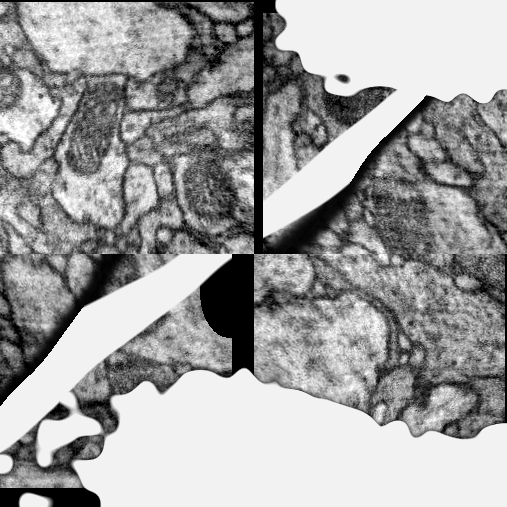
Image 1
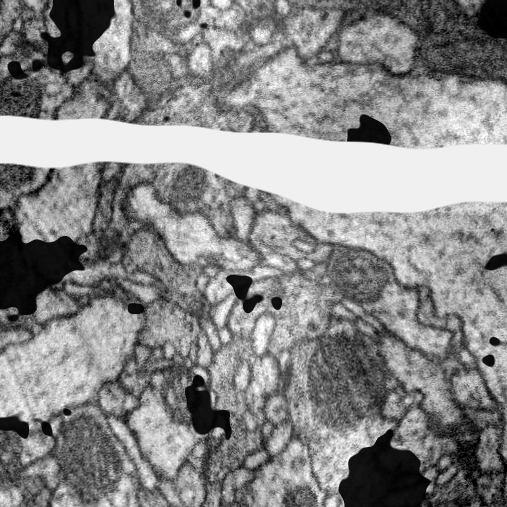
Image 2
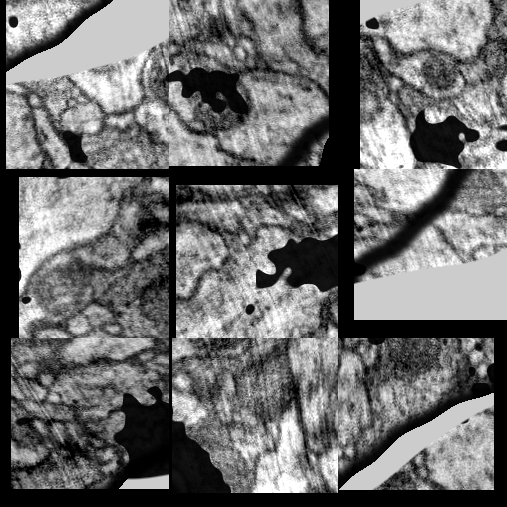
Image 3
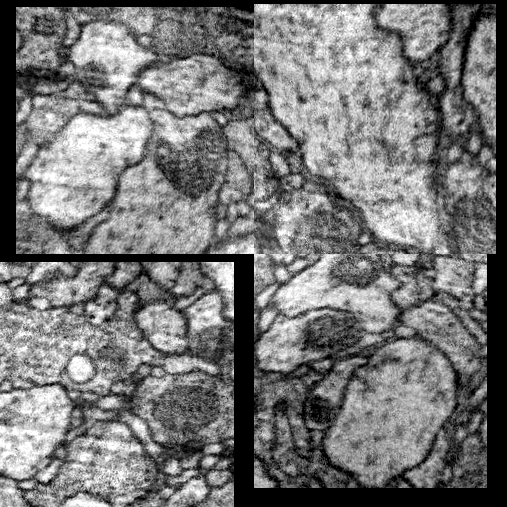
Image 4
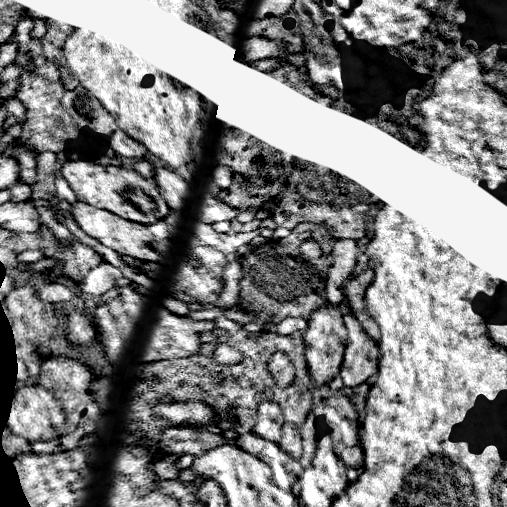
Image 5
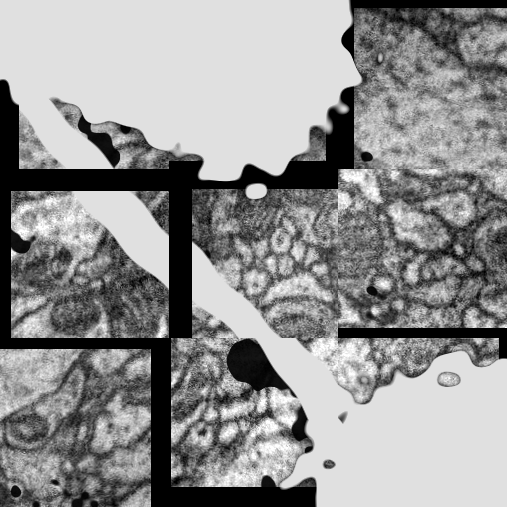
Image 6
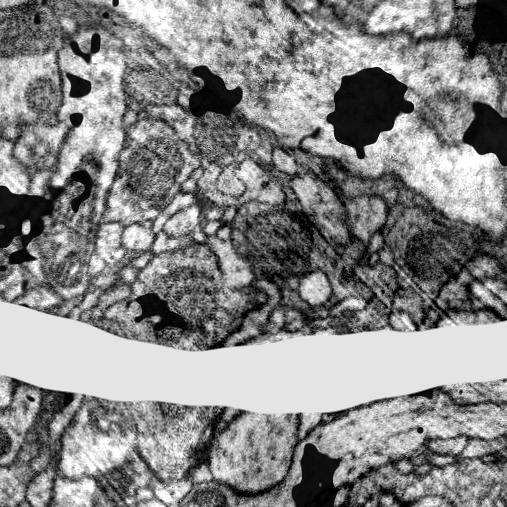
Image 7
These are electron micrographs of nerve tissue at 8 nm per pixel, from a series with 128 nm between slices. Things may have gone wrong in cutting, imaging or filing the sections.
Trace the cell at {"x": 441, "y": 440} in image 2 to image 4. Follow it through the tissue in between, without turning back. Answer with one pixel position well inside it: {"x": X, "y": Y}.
{"x": 96, "y": 266}

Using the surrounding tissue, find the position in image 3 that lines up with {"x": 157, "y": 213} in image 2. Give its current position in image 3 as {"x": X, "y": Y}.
{"x": 78, "y": 340}

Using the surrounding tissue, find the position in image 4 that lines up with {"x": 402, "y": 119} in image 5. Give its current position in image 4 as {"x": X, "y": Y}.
{"x": 353, "y": 244}

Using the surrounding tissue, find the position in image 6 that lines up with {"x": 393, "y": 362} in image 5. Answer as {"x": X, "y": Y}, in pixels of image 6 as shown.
{"x": 476, "y": 172}

